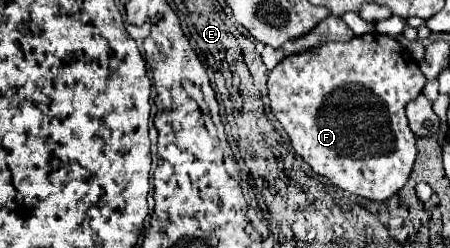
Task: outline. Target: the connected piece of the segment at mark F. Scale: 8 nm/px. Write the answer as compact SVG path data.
M367 33L367 35L361 35L361 37L353 37L351 41L347 43L329 43L329 45L321 45L319 49L313 49L309 53L301 53L301 55L291 55L291 57L285 57L271 73L269 73L269 100L270 108L273 111L273 115L277 117L277 121L283 125L283 129L287 131L289 139L291 139L291 145L293 149L297 151L297 155L301 155L309 165L311 169L329 179L335 187L347 191L347 193L353 193L357 197L365 197L365 199L371 199L371 201L385 201L389 197L393 197L409 179L409 173L413 169L413 163L415 163L415 155L417 155L417 147L415 147L415 137L413 137L413 131L409 129L407 125L407 117L405 117L405 105L409 101L413 101L425 87L425 75L421 73L419 65L415 61L411 61L411 55L407 53L407 49L397 41L397 39L389 39L389 37L381 37L381 35L373 35L373 33Z

